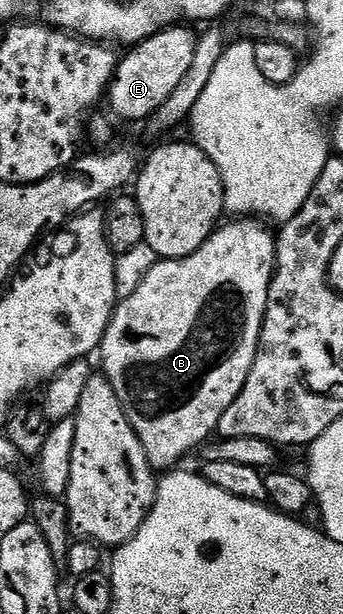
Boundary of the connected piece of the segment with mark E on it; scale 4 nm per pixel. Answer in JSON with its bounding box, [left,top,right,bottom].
[108,25,198,124]

